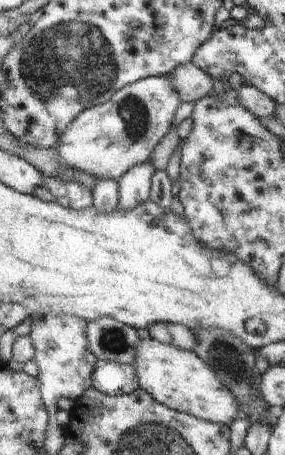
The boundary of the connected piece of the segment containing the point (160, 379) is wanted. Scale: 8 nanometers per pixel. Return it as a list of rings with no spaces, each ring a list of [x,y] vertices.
[[[149,336],[137,344],[132,366],[139,378],[139,388],[168,408],[225,425],[238,418],[236,397],[194,351],[164,344]]]

